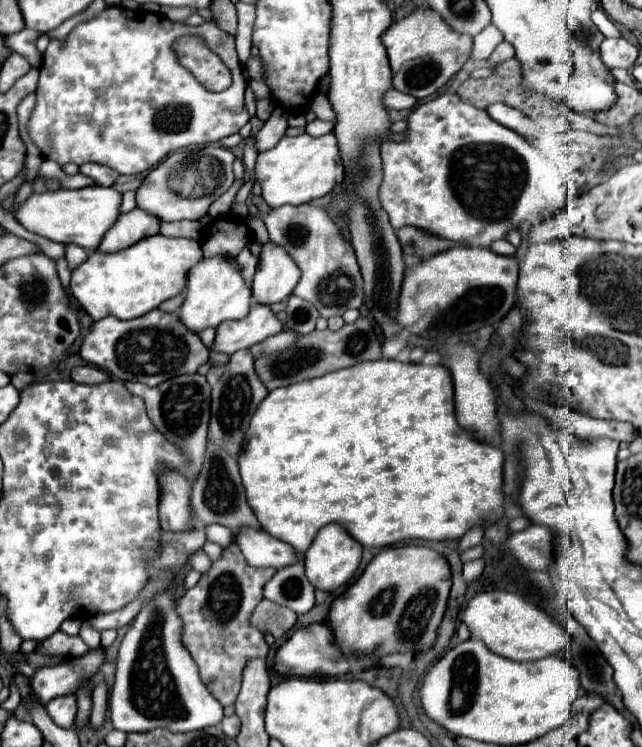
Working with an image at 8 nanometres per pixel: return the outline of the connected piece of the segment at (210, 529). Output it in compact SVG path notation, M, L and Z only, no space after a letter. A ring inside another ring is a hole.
M214 524L207 527L207 539L218 543L223 548L228 547L233 541L233 534L230 529Z

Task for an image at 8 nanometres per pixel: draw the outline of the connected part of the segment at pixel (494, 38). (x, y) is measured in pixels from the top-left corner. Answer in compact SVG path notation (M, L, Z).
M492 24L486 26L486 30L474 36L472 60L486 60L500 42L502 42L502 34L498 32L498 28L494 28Z

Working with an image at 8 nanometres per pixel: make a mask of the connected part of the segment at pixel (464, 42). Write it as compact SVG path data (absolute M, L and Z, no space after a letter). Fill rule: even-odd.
M418 6L402 20L394 22L382 34L382 42L388 50L388 60L392 66L392 86L420 100L444 88L448 80L466 64L472 48L470 34L454 32L454 28L442 22L442 16L428 6Z

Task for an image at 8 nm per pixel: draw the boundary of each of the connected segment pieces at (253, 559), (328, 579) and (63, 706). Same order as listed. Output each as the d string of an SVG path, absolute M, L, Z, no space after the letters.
M242 528L236 536L236 544L250 566L274 566L280 570L282 566L290 566L290 562L302 562L302 556L290 544L262 530Z
M332 522L316 534L312 546L304 554L306 578L310 578L314 588L334 590L334 588L346 584L354 576L360 560L362 560L362 546L348 534L348 530L344 530L344 526Z
M70 694L70 696L58 696L58 698L52 698L46 706L46 712L50 714L50 718L62 726L62 728L72 728L72 722L74 722L74 716L76 716L76 696Z

